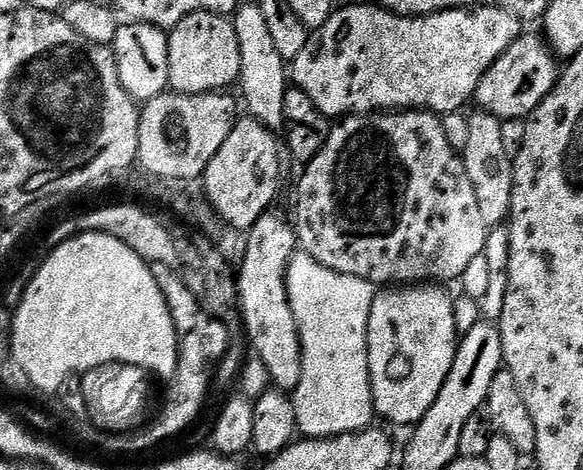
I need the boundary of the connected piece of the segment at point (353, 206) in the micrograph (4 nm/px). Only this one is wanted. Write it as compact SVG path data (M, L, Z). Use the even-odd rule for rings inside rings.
M410 109L408 111L398 111L396 113L373 113L370 115L351 115L340 120L341 123L330 130L327 137L327 145L323 145L323 149L319 153L319 157L315 157L310 163L304 164L301 175L301 180L297 183L297 224L295 230L297 233L297 242L300 250L307 252L311 257L315 257L315 261L319 261L319 265L327 265L327 269L335 269L344 275L351 277L359 277L366 279L368 283L374 285L449 285L452 281L460 280L463 269L467 269L467 265L471 265L471 261L475 261L475 257L483 254L485 249L485 242L491 233L490 228L486 227L482 215L479 213L479 200L475 198L475 188L471 185L471 181L467 177L467 169L465 168L464 158L456 151L451 149L451 145L447 145L447 133L443 133L443 125L441 119L438 118L434 112L422 111L420 109Z

